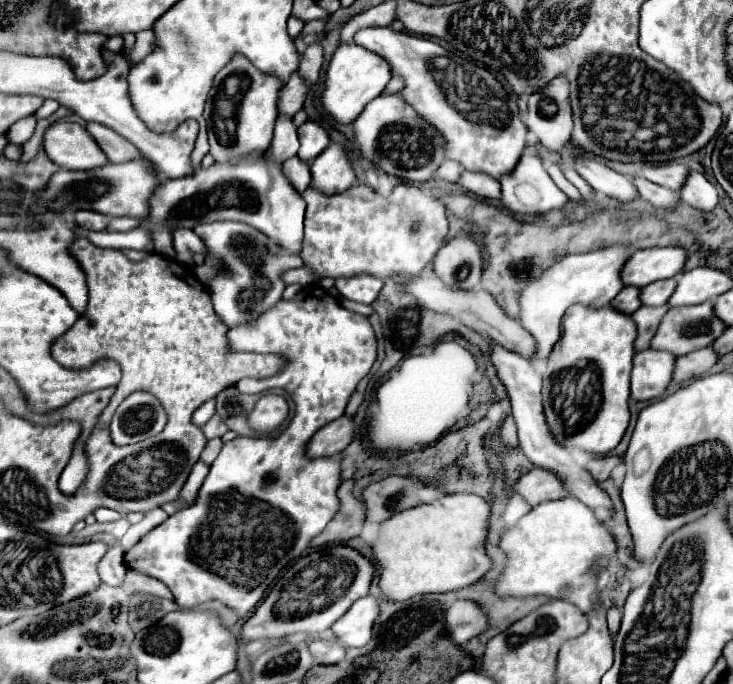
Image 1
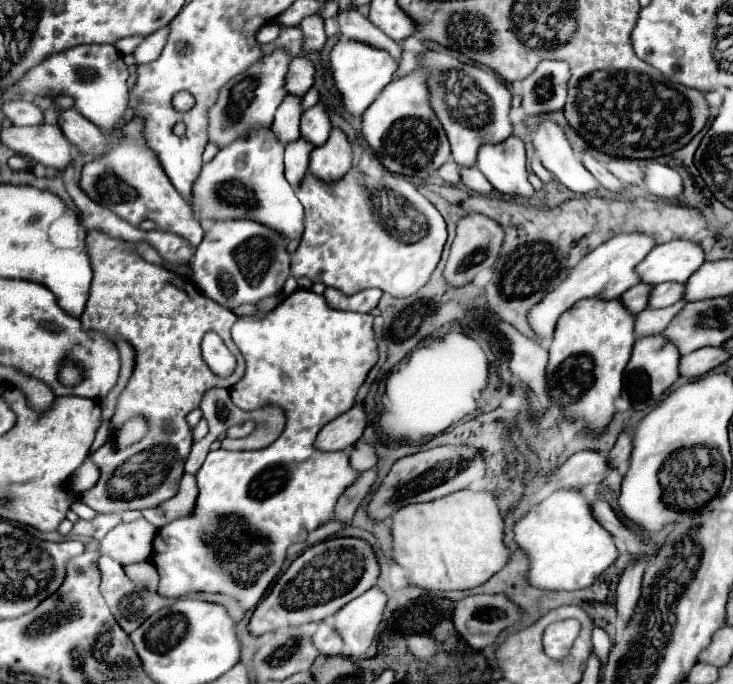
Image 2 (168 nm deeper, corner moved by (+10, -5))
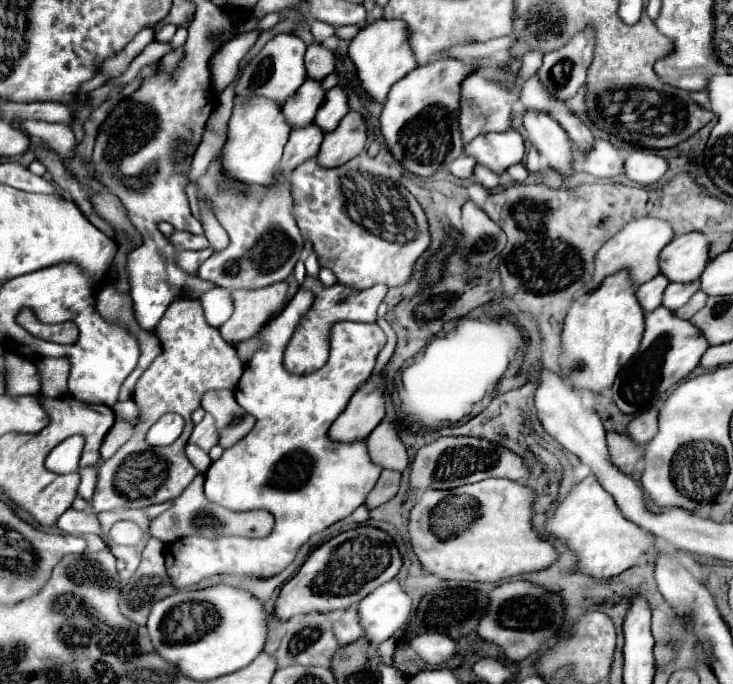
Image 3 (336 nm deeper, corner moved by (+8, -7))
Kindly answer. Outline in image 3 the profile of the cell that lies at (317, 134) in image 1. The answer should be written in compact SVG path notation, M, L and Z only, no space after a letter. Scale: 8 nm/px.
M334 86L332 90L326 92L326 98L324 98L324 104L320 106L316 118L314 118L314 124L322 126L324 132L330 132L338 126L338 122L348 114L348 96L344 92L344 88L340 86Z

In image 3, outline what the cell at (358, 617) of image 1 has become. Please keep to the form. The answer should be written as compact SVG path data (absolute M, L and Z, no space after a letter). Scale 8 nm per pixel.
M398 580L378 586L358 604L364 638L372 642L372 650L404 628L412 616L412 598Z

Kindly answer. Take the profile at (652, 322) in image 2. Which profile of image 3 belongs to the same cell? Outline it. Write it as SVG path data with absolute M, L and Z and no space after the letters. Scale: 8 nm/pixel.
M704 292L694 294L694 298L690 298L690 302L686 306L682 306L682 310L676 310L676 314L690 320L698 310L702 310L706 306L706 298L708 298L708 294L704 294Z

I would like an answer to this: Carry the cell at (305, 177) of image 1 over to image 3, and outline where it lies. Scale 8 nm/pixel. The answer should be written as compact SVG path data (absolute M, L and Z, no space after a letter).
M310 124L306 128L292 128L290 140L284 148L284 156L282 156L282 162L280 162L280 172L288 174L296 166L300 166L302 162L316 156L318 150L320 150L322 138L324 138L324 132L322 132L320 126Z

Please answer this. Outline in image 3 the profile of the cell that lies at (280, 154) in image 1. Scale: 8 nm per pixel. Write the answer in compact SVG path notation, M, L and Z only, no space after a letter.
M308 78L298 92L294 92L284 102L284 114L290 126L308 126L314 122L314 116L324 100L326 90L322 88L322 80Z

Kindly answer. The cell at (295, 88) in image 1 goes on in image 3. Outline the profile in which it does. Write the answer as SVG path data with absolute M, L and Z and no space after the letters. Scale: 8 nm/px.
M312 42L306 50L306 70L308 70L308 78L326 78L328 74L334 72L336 66L336 56L334 50L326 48L324 44Z

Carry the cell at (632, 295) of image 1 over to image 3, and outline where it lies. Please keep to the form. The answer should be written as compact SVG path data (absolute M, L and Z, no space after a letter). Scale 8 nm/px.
M658 274L656 278L648 280L646 284L642 284L638 288L638 302L642 304L642 308L646 312L650 310L656 310L660 304L662 304L662 296L664 296L664 290L668 286L668 278L664 274Z

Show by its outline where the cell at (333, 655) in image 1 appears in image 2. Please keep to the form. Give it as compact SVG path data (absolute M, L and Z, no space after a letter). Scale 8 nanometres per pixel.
M328 622L320 624L318 632L312 636L312 642L314 642L314 646L318 648L320 654L326 654L326 656L328 654L332 654L332 656L342 654L342 640Z

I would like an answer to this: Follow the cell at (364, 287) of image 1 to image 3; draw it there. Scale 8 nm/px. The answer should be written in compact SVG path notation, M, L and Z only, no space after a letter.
M306 276L300 288L310 290L314 294L314 302L312 302L312 308L300 318L294 336L292 336L290 344L286 346L288 358L284 358L284 368L290 374L312 374L312 372L320 370L328 360L328 328L330 328L330 324L334 324L338 320L376 322L376 310L388 290L388 286L384 286L384 284L376 284L366 290L356 290L356 288L350 288L344 284L322 286L320 280L316 280L312 276Z

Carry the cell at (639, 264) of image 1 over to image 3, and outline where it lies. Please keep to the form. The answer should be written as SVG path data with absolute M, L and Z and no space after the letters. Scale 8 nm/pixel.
M702 232L676 236L660 258L660 270L670 282L694 282L708 264L708 238Z

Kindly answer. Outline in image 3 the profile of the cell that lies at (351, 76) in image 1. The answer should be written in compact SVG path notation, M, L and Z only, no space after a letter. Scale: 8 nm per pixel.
M380 18L372 24L366 24L358 36L350 42L350 60L356 64L358 78L362 82L362 88L376 100L384 102L390 88L402 80L410 70L418 66L414 52L408 44L408 26L404 20L388 20Z

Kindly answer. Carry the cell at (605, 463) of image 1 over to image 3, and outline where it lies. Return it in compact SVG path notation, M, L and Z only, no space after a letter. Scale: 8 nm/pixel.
M658 408L640 412L628 426L630 438L638 440L638 444L648 444L654 438L656 430L658 430Z

